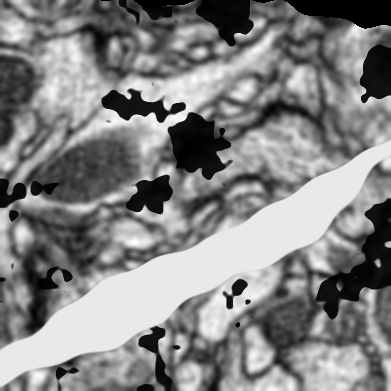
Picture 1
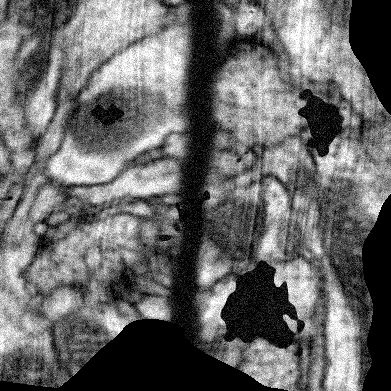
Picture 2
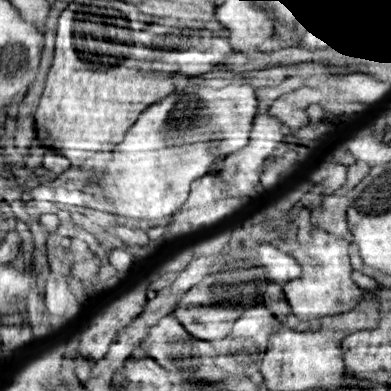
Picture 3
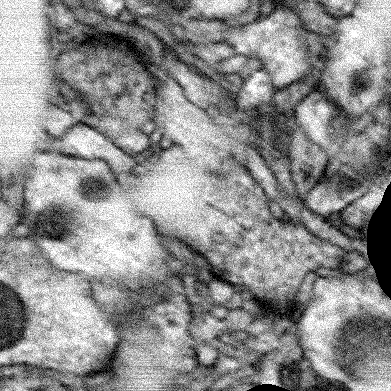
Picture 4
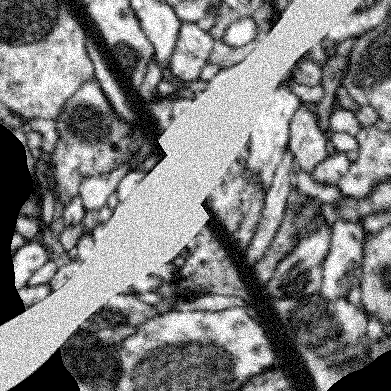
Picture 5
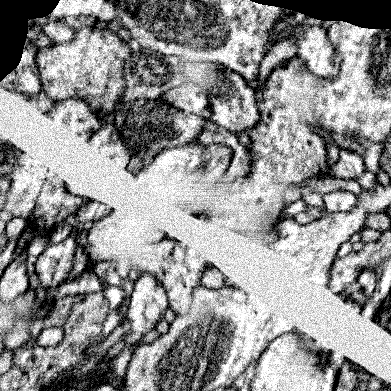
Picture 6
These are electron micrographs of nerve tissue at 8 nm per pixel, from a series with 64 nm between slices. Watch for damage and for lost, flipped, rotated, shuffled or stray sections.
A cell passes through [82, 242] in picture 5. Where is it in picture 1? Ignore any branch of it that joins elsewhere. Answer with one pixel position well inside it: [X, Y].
[303, 82]

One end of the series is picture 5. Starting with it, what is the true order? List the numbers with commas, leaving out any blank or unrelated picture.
5, 4, 3, 2, 6, 1

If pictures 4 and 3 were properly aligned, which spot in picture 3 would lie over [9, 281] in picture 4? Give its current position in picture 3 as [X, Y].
[132, 61]

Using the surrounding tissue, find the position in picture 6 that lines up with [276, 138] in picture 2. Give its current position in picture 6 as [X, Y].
[251, 118]

